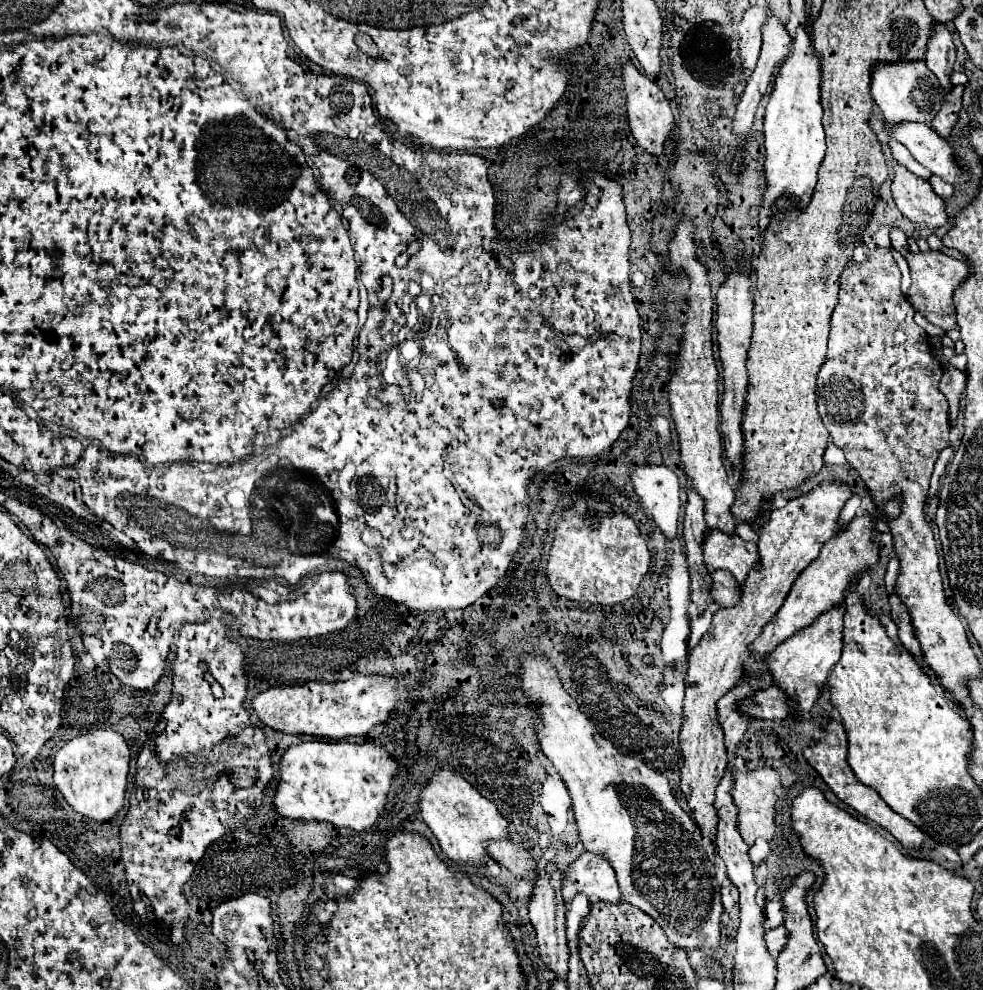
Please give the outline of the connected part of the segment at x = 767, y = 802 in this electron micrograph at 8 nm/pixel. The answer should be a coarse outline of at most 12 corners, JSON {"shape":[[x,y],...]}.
{"shape":[[732,773],[738,831],[752,845],[774,837],[780,775]]}

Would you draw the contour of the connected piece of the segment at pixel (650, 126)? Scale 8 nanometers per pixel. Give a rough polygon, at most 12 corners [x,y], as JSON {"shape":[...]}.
{"shape":[[622,61],[628,125],[644,151],[662,155],[674,127],[668,99]]}

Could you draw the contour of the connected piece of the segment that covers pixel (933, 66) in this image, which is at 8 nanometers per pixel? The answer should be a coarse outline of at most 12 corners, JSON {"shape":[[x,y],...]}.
{"shape":[[944,23],[932,25],[924,61],[944,93],[956,49]]}

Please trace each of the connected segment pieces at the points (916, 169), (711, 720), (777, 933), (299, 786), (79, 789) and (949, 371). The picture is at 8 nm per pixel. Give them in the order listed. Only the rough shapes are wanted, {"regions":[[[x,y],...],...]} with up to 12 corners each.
{"regions":[[[894,139],[889,147],[894,159],[926,180],[928,169],[914,160],[908,149]],[[822,483],[774,509],[758,565],[690,653],[680,789],[716,841],[716,701],[852,497]],[[784,927],[764,933],[768,953],[772,957],[782,951],[786,943]],[[306,741],[274,811],[364,831],[398,763],[374,743]],[[112,729],[68,741],[54,785],[96,821],[124,807],[130,749]],[[944,365],[940,391],[950,403],[950,421],[956,421],[966,371]]]}

